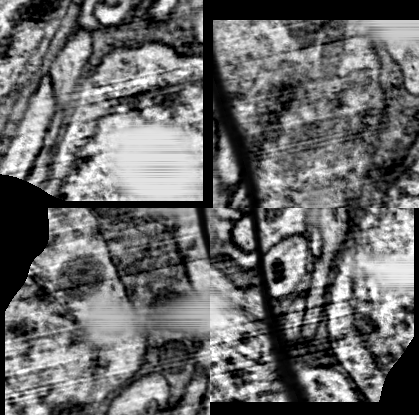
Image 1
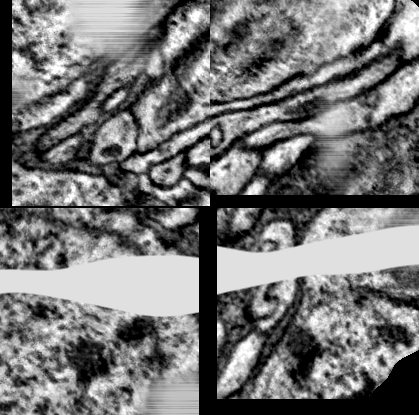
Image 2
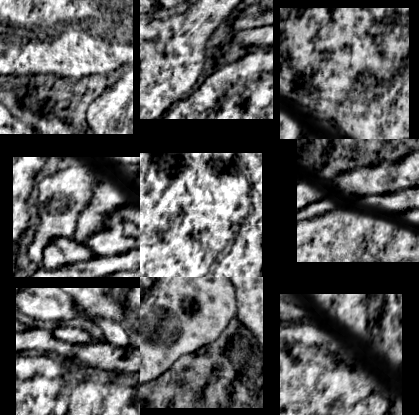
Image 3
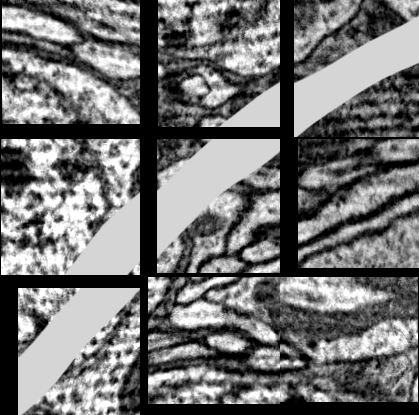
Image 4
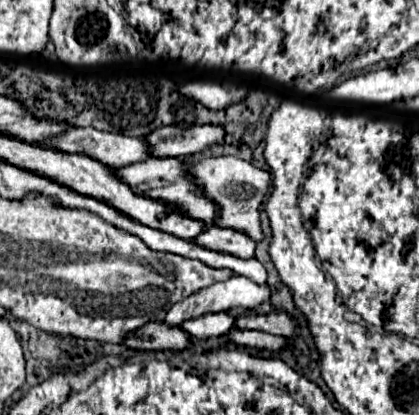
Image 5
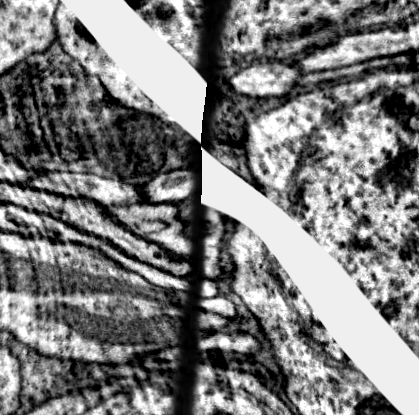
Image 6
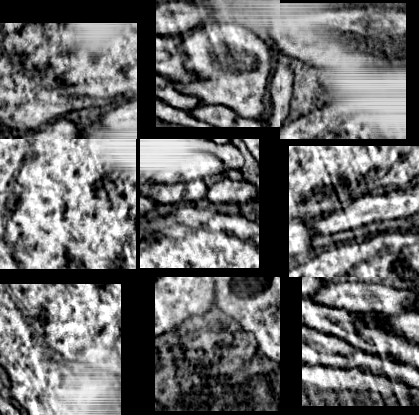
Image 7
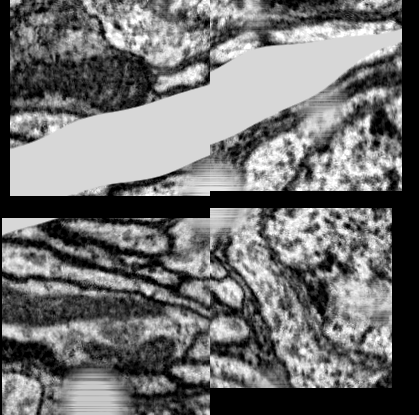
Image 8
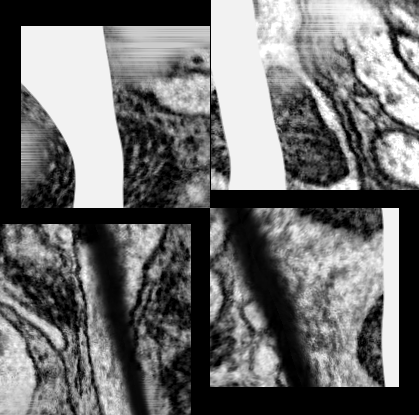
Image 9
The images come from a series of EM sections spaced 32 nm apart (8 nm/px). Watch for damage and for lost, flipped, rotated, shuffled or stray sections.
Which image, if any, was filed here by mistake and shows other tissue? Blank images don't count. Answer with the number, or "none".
9

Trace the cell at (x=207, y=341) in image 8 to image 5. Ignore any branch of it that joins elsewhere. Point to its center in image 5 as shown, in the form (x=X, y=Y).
(x=236, y=291)

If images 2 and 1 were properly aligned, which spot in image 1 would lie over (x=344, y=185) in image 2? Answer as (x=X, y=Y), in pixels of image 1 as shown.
(x=154, y=300)

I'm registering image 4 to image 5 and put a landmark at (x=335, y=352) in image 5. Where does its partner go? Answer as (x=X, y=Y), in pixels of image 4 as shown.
(x=112, y=390)

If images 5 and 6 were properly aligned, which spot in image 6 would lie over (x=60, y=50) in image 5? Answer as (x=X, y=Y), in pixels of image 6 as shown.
(x=64, y=41)

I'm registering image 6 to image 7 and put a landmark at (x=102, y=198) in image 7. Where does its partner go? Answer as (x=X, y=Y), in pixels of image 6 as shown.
(x=387, y=189)

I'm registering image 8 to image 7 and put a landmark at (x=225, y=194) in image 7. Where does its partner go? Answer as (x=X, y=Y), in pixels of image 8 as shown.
(x=226, y=334)

